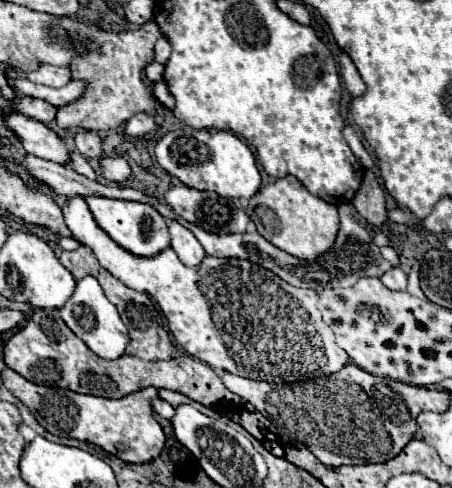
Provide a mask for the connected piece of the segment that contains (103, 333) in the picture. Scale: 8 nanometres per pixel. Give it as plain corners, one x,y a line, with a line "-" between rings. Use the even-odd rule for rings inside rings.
85,275
77,281
77,287
73,291
73,295
67,299
67,303
57,309
59,317
67,323
67,327
77,335
81,337
87,347
97,353
99,357
103,359
115,359
115,357
121,357
125,347
127,347
127,327
123,325
121,317
119,317
119,311
117,307
105,297
103,293
103,287
99,285
99,281
91,275

